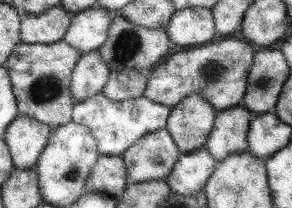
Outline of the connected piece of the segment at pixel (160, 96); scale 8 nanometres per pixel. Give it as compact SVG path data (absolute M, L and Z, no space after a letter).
M231 38L175 52L166 62L158 63L157 67L147 72L148 81L143 96L170 108L193 93L203 97L217 112L239 106L246 91L246 78L254 53L249 43Z

